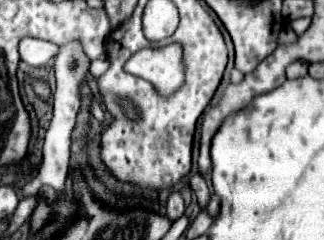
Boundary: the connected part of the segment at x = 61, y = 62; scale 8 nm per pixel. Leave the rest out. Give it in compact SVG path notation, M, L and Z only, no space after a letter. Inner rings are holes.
M78 42L66 44L58 50L54 58L54 74L56 74L56 92L54 92L54 116L50 122L50 128L46 132L46 142L44 142L44 162L38 172L38 176L32 182L26 182L22 186L22 198L36 196L42 186L52 186L58 194L64 194L64 182L68 176L68 158L70 158L70 134L76 122L76 114L80 108L80 84L86 78L90 68L90 60L84 54L82 46Z

